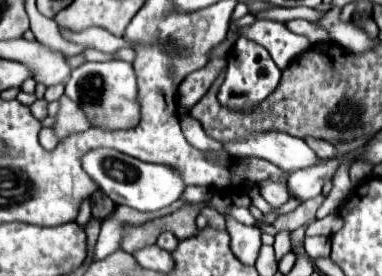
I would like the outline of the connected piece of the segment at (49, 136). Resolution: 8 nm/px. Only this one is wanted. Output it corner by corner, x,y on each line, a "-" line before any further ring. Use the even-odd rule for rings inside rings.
43,128
39,134
39,142
43,148
52,151
58,145
58,140
51,128

